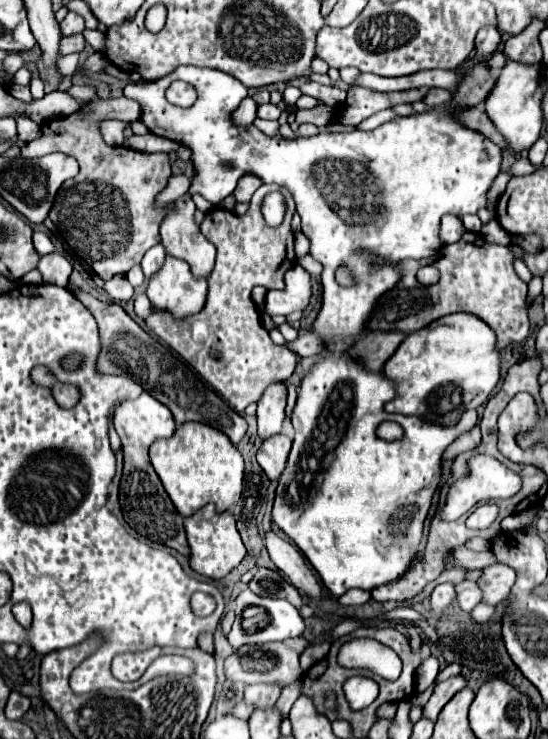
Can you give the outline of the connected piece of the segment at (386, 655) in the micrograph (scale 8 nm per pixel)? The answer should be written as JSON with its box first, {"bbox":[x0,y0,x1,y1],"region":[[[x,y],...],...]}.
{"bbox":[337,638,401,680],"region":[[[355,638],[346,642],[340,648],[337,660],[344,668],[368,669],[387,680],[397,680],[401,674],[399,656],[391,648],[370,638]]]}

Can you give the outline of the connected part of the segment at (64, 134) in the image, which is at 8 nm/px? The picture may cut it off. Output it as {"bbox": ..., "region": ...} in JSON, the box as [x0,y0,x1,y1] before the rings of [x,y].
{"bbox":[21,96,171,280],"region":[[[125,96],[115,100],[89,100],[77,112],[43,124],[41,138],[21,148],[23,158],[41,158],[51,152],[63,152],[77,158],[81,170],[73,180],[67,180],[61,186],[49,218],[71,250],[103,280],[109,280],[115,274],[127,274],[141,262],[149,248],[161,242],[159,226],[165,210],[155,208],[155,196],[167,186],[171,176],[167,154],[111,148],[103,142],[99,124],[111,118],[125,118],[129,106],[139,104]]]}

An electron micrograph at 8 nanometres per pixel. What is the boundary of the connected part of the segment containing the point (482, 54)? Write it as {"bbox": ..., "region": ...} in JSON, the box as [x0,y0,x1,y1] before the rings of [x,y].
{"bbox":[475,26,501,58],"region":[[[485,26],[477,32],[477,40],[475,40],[475,52],[477,58],[489,58],[493,52],[497,52],[501,44],[501,36],[497,26]]]}

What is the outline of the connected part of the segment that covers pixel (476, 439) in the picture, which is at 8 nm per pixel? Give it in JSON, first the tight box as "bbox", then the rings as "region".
{"bbox":[443,426,481,462],"region":[[[473,426],[469,432],[461,434],[461,436],[459,436],[459,438],[445,450],[445,454],[443,454],[443,462],[445,462],[445,460],[453,460],[453,458],[459,456],[461,452],[467,452],[467,450],[477,448],[479,442],[481,442],[481,430],[479,430],[479,426]]]}

